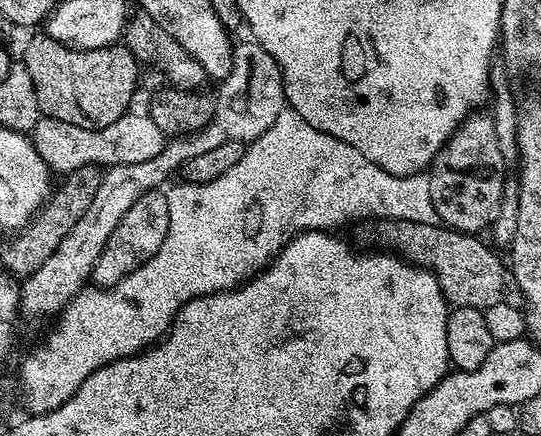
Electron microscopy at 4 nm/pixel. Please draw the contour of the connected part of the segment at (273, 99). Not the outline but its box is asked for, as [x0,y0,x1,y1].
[20,41,287,318]

